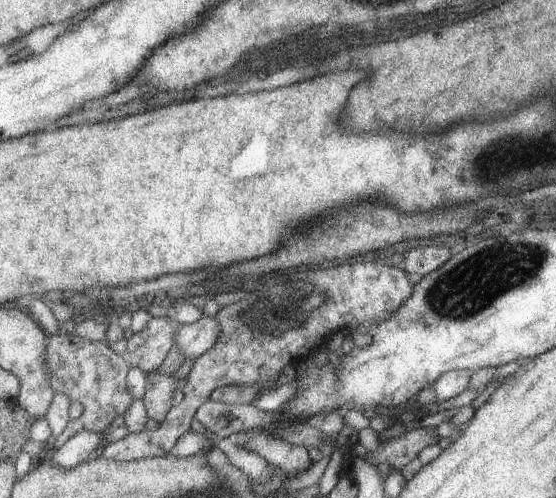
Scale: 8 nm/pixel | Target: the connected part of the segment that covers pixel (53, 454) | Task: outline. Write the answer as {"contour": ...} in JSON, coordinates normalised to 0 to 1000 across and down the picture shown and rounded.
{"contour":[[[147,861],[122,880],[110,898],[79,914],[106,938],[135,938],[140,930],[156,926],[158,912],[185,890],[185,871]]]}

